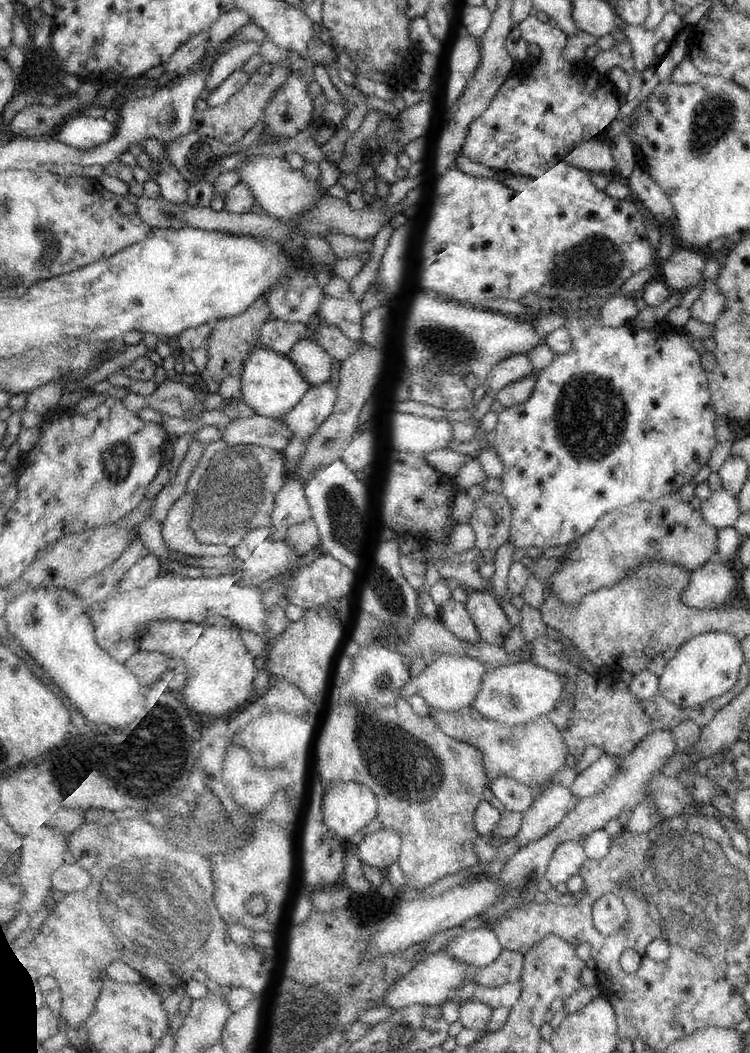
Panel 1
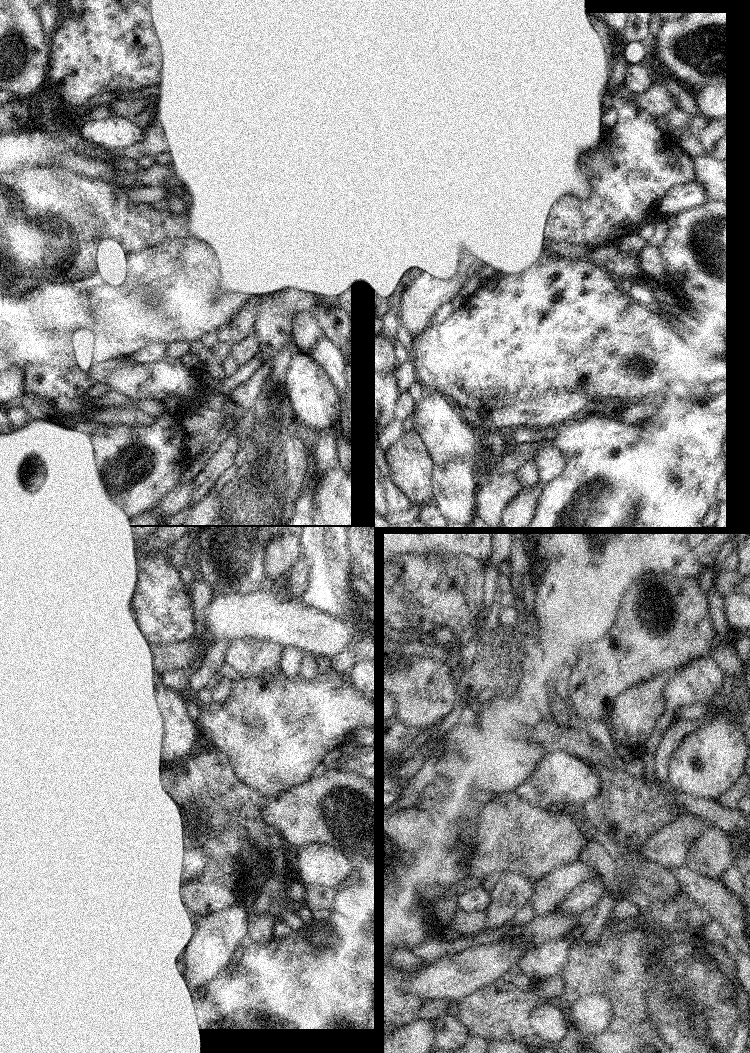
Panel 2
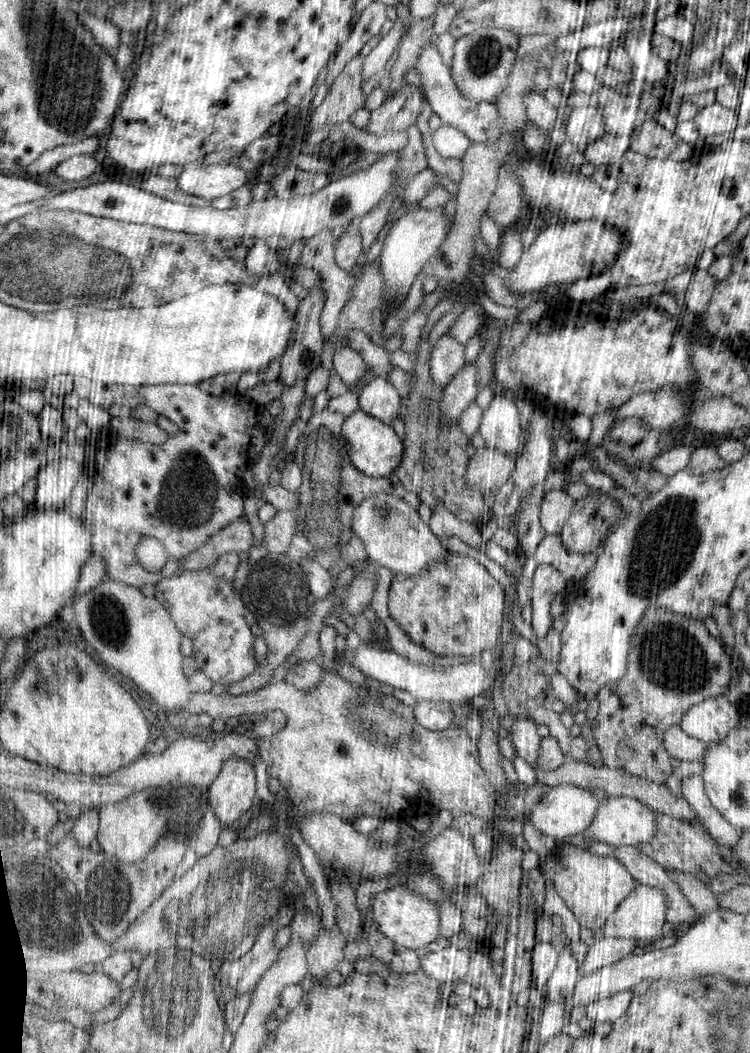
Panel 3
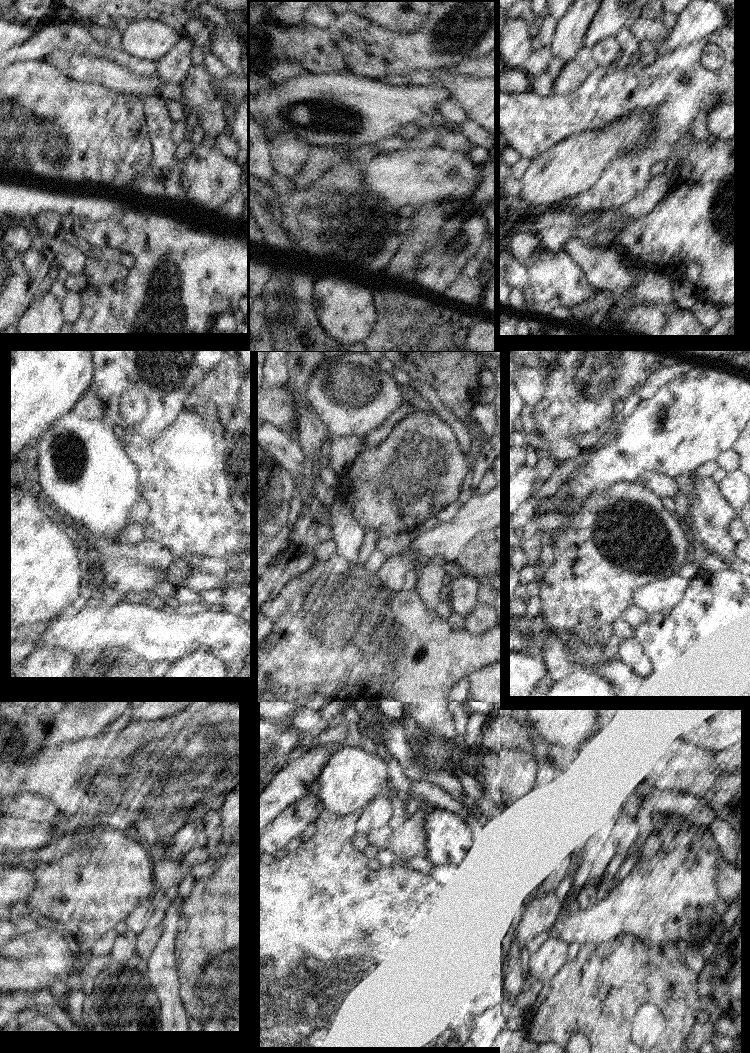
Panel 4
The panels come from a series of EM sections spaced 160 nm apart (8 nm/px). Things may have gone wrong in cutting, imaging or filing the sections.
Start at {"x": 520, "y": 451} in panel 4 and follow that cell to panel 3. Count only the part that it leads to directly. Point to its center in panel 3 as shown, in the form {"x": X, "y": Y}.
{"x": 547, "y": 584}

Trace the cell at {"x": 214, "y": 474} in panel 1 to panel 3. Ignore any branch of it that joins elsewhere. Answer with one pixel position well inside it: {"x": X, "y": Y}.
{"x": 333, "y": 484}

